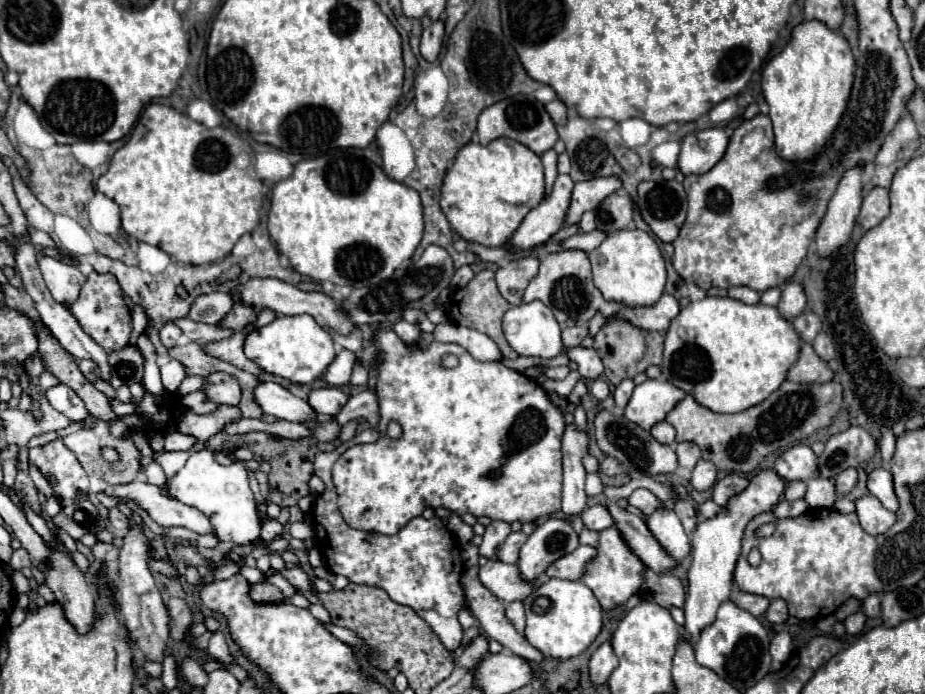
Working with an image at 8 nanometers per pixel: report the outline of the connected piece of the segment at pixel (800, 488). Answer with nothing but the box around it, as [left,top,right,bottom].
[785,480,807,502]

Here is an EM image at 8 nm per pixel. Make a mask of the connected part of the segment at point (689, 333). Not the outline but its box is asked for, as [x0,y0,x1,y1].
[663,298,803,412]

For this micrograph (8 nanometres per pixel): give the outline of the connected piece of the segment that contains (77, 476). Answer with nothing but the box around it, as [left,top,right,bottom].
[29,440,89,500]

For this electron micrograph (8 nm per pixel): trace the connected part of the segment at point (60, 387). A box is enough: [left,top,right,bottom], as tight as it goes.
[45,384,89,422]

